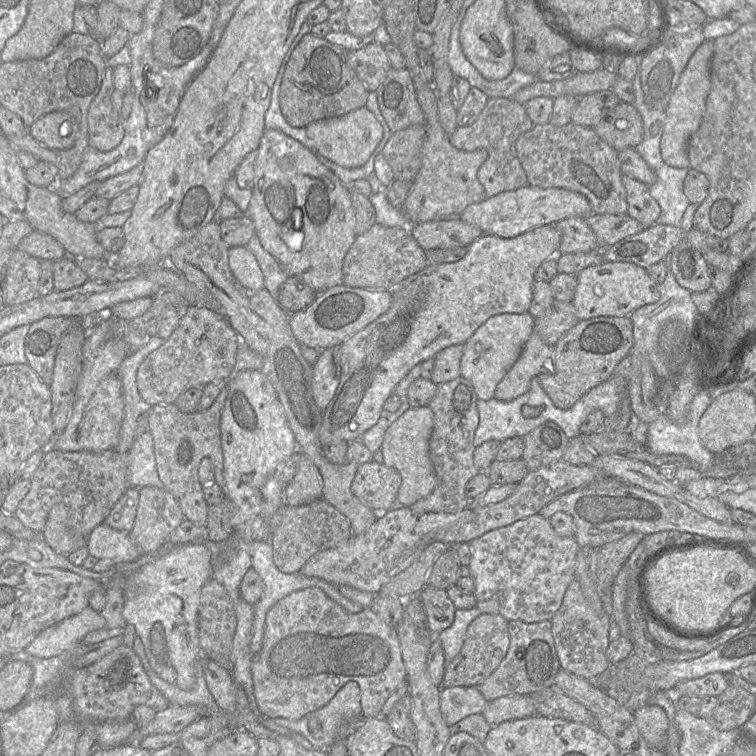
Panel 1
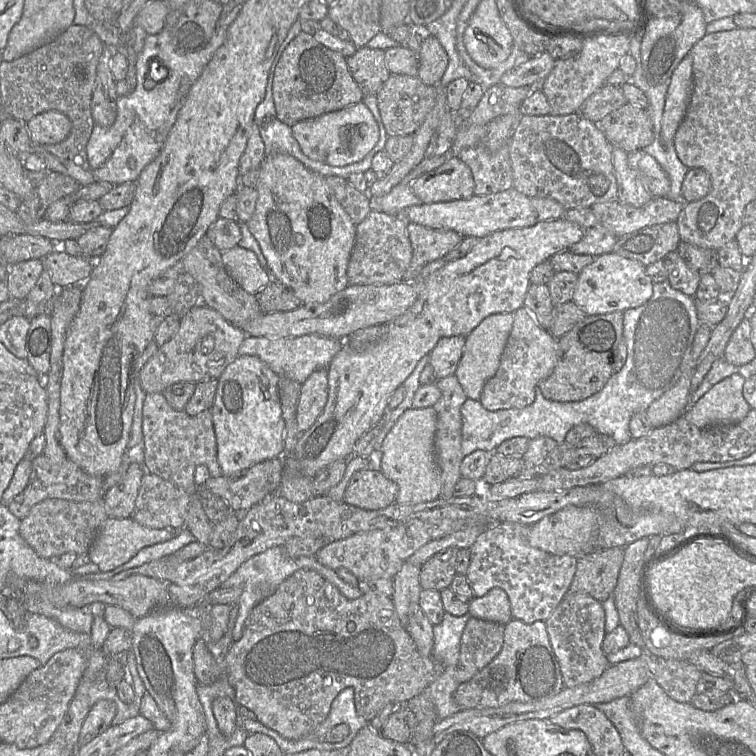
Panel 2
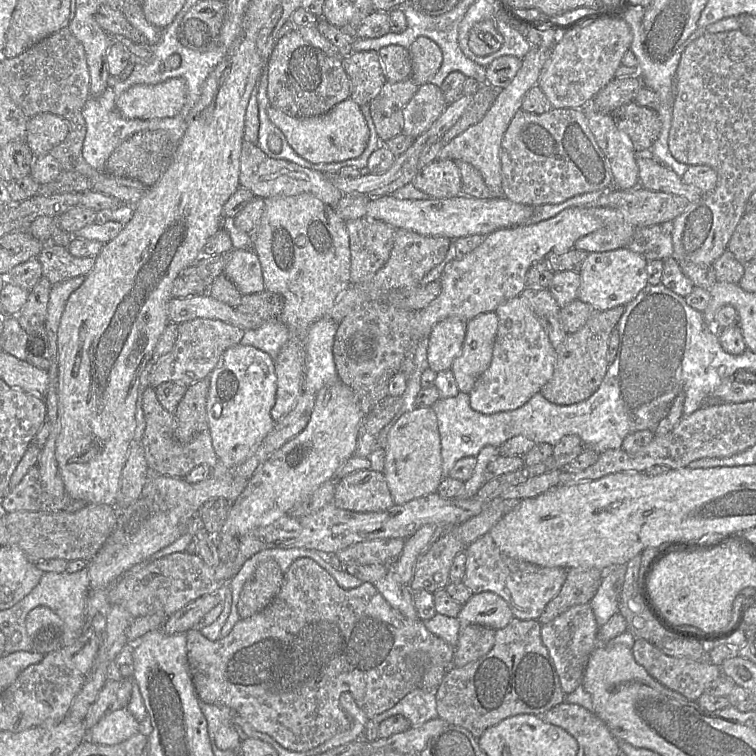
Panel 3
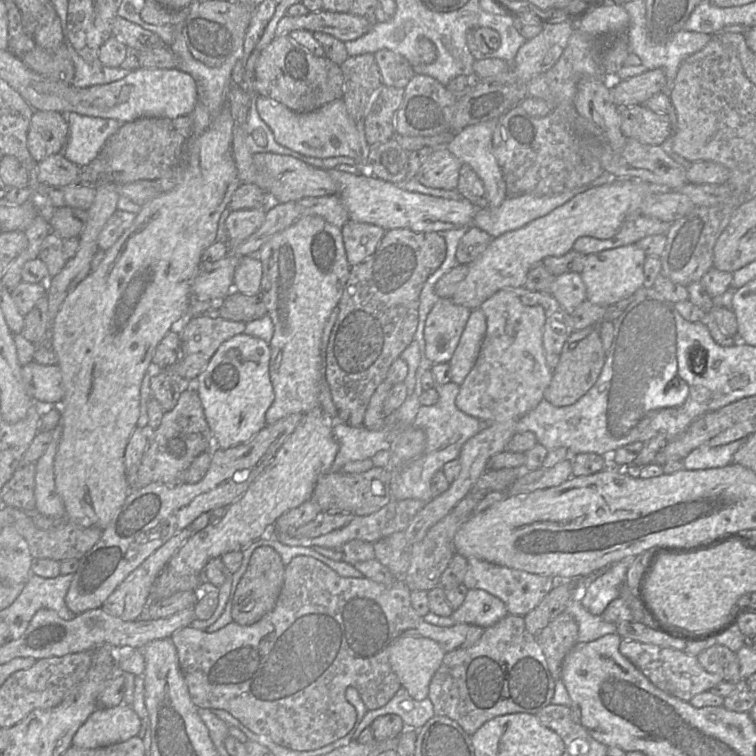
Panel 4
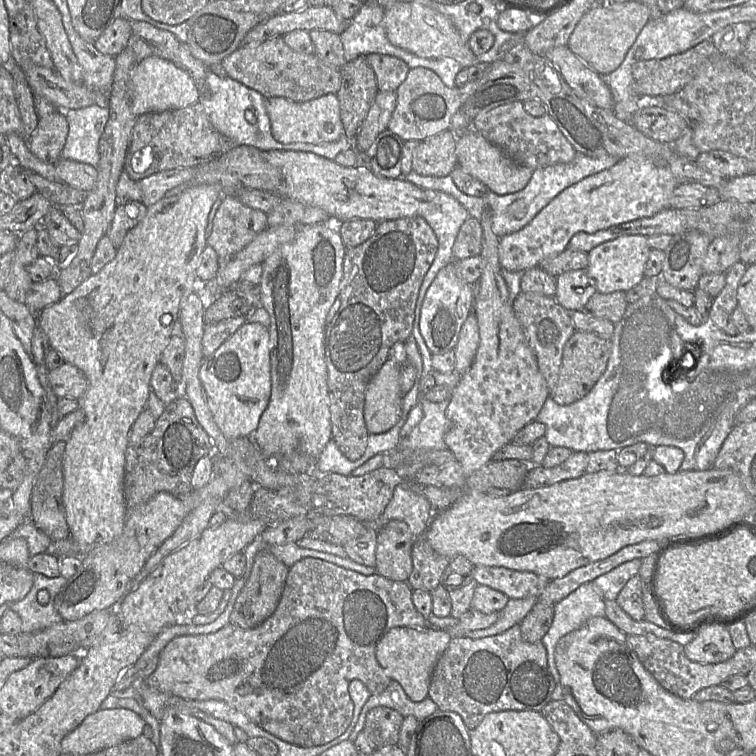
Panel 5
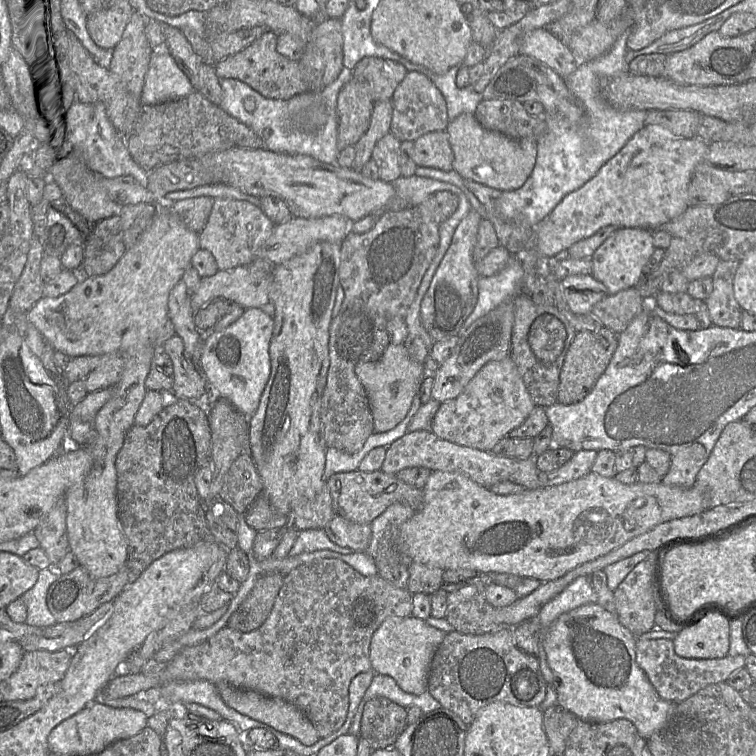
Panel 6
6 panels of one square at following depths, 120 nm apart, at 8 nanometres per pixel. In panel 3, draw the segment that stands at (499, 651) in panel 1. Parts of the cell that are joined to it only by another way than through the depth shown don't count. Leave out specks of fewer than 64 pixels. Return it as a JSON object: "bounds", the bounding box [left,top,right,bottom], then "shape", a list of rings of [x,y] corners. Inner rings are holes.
{"bounds":[453,624,495,667],"shape":[[[477,624],[462,627],[455,648],[453,665],[463,667],[485,656],[494,646],[495,631]]]}

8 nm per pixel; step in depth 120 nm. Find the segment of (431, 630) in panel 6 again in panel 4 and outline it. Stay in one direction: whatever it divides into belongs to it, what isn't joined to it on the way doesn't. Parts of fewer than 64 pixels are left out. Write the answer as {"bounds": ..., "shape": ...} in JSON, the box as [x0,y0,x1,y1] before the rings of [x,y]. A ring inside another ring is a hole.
{"bounds":[389,637,446,701],"shape":[[[404,637],[390,647],[389,661],[410,696],[422,701],[428,697],[430,682],[445,655],[446,652],[434,640]]]}

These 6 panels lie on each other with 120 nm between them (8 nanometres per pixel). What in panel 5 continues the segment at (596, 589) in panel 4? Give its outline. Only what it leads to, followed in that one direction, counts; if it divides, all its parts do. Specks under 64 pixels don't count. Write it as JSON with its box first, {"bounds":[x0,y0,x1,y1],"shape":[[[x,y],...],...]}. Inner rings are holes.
{"bounds":[592,559,642,600],"shape":[[[642,559],[625,562],[595,578],[592,583],[604,599],[615,600],[629,579],[638,574],[641,564]]]}

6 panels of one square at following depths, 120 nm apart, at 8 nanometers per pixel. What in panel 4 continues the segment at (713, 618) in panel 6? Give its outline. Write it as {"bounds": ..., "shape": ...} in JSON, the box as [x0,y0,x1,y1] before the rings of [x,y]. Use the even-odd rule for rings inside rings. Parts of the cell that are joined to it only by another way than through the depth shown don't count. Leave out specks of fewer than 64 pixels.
{"bounds":[696,643,743,685],"shape":[[[715,643],[702,651],[696,658],[708,672],[721,676],[724,681],[743,685],[736,652]]]}

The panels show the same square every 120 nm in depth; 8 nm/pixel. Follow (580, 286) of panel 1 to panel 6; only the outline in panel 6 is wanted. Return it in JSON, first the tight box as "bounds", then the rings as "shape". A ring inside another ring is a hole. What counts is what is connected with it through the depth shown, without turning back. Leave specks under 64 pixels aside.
{"bounds":[592,227,654,295],"shape":[[[639,227],[618,229],[607,237],[593,253],[592,276],[606,287],[609,295],[635,287],[654,249],[653,231]]]}

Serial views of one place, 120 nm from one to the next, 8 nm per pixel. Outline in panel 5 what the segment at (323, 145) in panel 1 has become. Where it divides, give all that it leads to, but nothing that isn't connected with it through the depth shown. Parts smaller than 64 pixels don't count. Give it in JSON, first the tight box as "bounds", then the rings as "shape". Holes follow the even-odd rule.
{"bounds":[265,94,345,144],"shape":[[[326,94],[307,102],[295,102],[283,97],[268,98],[265,102],[274,139],[283,144],[322,144],[335,142],[345,134],[340,117],[340,103],[335,94]]]}

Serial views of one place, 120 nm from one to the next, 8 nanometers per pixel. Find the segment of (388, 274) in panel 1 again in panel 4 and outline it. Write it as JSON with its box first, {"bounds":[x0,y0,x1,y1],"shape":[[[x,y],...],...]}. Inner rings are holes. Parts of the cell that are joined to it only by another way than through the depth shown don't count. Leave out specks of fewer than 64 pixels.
{"bounds":[341,220,385,266],"shape":[[[351,220],[345,223],[341,227],[341,234],[349,266],[357,265],[372,255],[385,232],[373,224]]]}

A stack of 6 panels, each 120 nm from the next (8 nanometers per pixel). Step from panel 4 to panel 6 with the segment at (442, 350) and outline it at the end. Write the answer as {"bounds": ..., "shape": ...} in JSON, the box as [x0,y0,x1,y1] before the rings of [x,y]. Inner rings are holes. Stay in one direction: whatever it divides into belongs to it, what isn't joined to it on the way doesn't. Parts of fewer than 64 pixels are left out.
{"bounds":[421,209,483,342],"shape":[[[471,209],[461,220],[421,301],[421,323],[433,342],[457,337],[462,324],[476,304],[477,284],[480,276],[476,270],[472,253],[482,219],[483,217],[477,211]]]}

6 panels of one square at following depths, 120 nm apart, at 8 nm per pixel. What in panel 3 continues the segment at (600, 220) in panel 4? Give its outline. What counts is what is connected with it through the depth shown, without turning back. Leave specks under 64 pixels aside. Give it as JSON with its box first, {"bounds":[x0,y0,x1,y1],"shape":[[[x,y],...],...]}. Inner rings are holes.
{"bounds":[411,207,600,357],"shape":[[[569,207],[547,220],[503,228],[487,235],[472,252],[447,264],[439,279],[439,296],[414,313],[411,327],[413,357],[417,344],[429,338],[437,323],[450,317],[468,322],[482,313],[495,312],[498,306],[519,296],[526,288],[526,273],[534,263],[544,260],[548,254],[571,250],[579,238],[599,228],[600,221],[588,207]]]}

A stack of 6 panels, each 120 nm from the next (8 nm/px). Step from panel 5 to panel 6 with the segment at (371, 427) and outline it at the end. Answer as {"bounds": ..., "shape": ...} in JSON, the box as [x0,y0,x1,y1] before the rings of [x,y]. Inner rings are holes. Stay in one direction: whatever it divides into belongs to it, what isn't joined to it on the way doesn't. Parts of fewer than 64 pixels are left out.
{"bounds":[354,344,424,433],"shape":[[[389,344],[379,359],[358,363],[354,372],[366,391],[375,433],[392,430],[405,418],[424,379],[423,364],[409,356],[404,344]]]}

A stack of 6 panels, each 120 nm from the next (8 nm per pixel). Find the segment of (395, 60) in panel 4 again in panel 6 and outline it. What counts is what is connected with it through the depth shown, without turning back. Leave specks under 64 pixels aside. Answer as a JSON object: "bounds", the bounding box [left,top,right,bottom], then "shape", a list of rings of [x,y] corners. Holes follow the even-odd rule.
{"bounds":[352,57,408,102],"shape":[[[365,57],[353,69],[352,76],[367,81],[374,102],[390,101],[408,70],[400,63],[378,57]]]}

